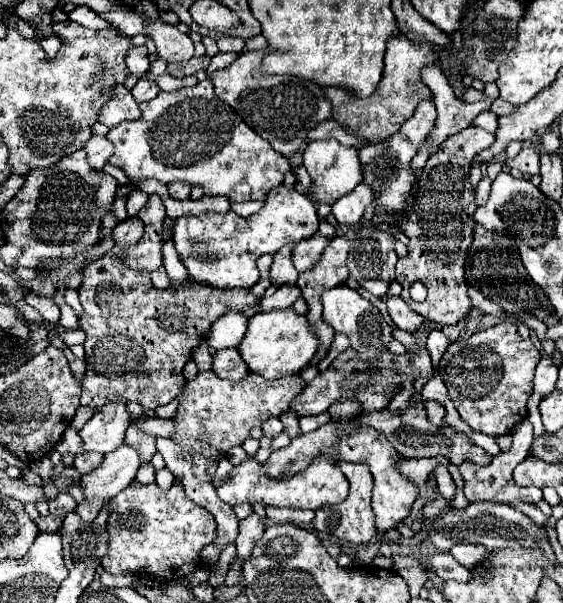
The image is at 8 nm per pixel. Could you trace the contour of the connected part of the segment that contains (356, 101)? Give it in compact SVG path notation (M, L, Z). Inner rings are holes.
M406 34L392 36L386 44L386 56L384 56L384 74L380 84L376 86L374 94L368 98L358 98L356 94L344 90L344 88L326 88L326 98L332 104L332 118L340 124L348 126L358 138L364 138L366 142L380 142L400 130L400 126L414 114L418 102L432 98L430 88L422 82L420 70L424 66L434 64L434 48L428 42L412 42Z

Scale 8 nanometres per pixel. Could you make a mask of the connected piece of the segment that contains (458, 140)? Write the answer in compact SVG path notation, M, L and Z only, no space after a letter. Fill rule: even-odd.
M466 128L452 138L446 138L444 146L436 154L432 154L426 166L420 172L420 182L416 188L416 198L420 200L420 208L410 204L406 216L398 216L396 224L408 236L408 254L396 264L396 280L402 284L402 294L406 302L410 300L408 290L414 280L420 280L428 288L428 296L424 302L414 302L412 308L440 326L458 324L460 318L470 314L472 300L468 296L468 284L464 278L464 260L474 242L474 226L472 218L476 210L476 192L470 182L470 166L474 156L494 144L494 134L488 134L482 128Z

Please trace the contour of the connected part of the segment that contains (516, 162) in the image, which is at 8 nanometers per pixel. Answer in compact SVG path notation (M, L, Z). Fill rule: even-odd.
M524 146L516 158L506 160L504 164L508 168L514 168L514 170L518 170L522 174L530 174L532 176L532 174L538 174L538 168L540 168L540 152L536 148L532 148L532 146Z

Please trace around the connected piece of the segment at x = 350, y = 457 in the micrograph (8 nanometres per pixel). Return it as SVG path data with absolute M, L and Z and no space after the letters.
M360 426L356 432L340 438L338 450L340 450L338 460L364 462L370 466L370 472L374 476L372 506L374 506L375 526L378 528L378 534L384 534L390 528L396 528L396 524L400 524L404 518L408 518L410 508L412 508L414 500L418 498L418 488L408 478L398 474L398 470L394 468L394 462L398 460L398 452L390 446L390 442L384 436L380 436L380 432L376 432L368 426Z

